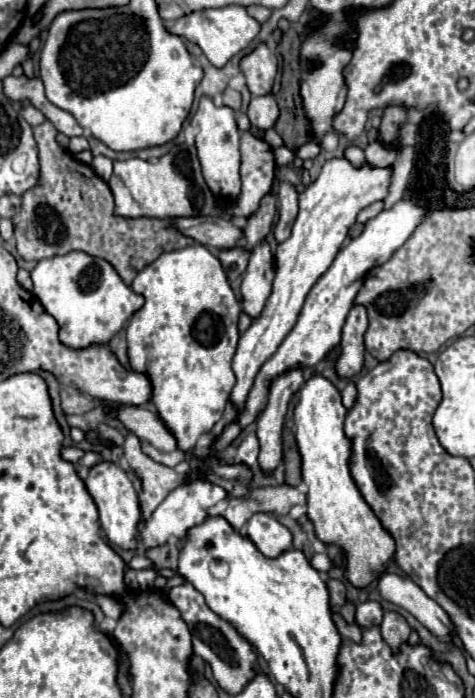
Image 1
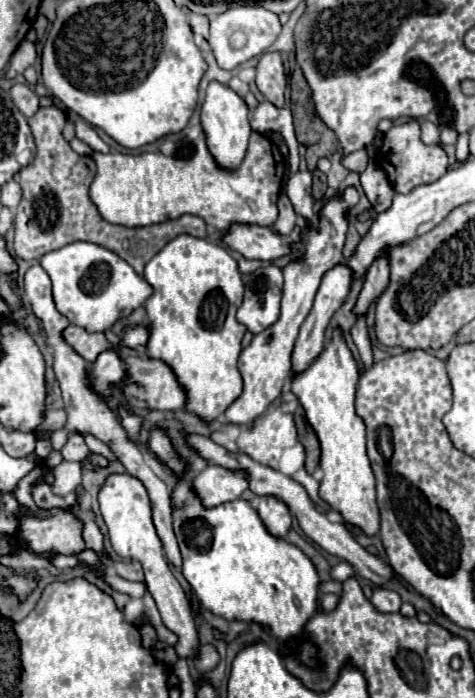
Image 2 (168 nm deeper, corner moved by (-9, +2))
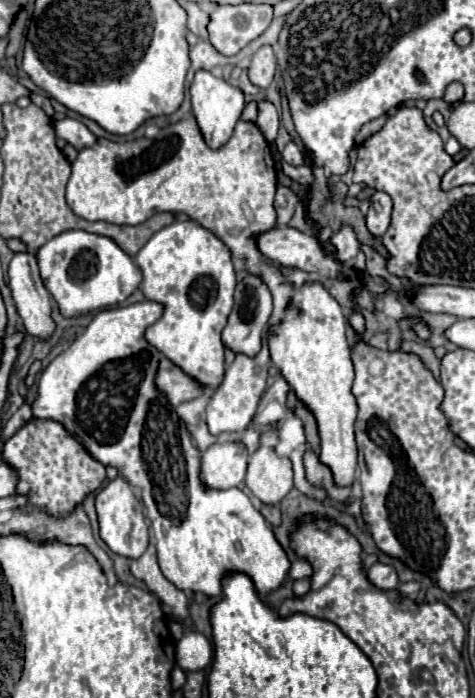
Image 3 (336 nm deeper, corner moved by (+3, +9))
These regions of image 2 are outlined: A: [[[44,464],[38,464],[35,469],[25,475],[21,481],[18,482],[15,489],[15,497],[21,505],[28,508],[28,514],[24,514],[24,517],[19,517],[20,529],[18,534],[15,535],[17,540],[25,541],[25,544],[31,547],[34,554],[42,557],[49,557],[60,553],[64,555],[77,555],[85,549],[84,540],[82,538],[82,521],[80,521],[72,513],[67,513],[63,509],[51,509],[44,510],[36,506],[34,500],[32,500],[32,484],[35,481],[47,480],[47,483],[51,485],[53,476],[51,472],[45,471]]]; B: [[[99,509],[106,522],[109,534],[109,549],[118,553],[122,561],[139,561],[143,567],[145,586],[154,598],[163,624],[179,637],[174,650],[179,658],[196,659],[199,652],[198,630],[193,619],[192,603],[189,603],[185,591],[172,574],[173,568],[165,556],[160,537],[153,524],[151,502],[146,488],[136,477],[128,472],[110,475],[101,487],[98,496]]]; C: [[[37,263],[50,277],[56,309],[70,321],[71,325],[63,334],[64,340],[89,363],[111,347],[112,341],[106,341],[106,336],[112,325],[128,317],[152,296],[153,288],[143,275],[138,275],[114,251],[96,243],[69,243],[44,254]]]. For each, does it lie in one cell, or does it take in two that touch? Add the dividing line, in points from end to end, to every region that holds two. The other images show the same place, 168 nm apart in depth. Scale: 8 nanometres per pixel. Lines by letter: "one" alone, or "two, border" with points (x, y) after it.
A: one
B: one
C: two, border (71, 325), (75, 324), (90, 332), (104, 331), (106, 333)

